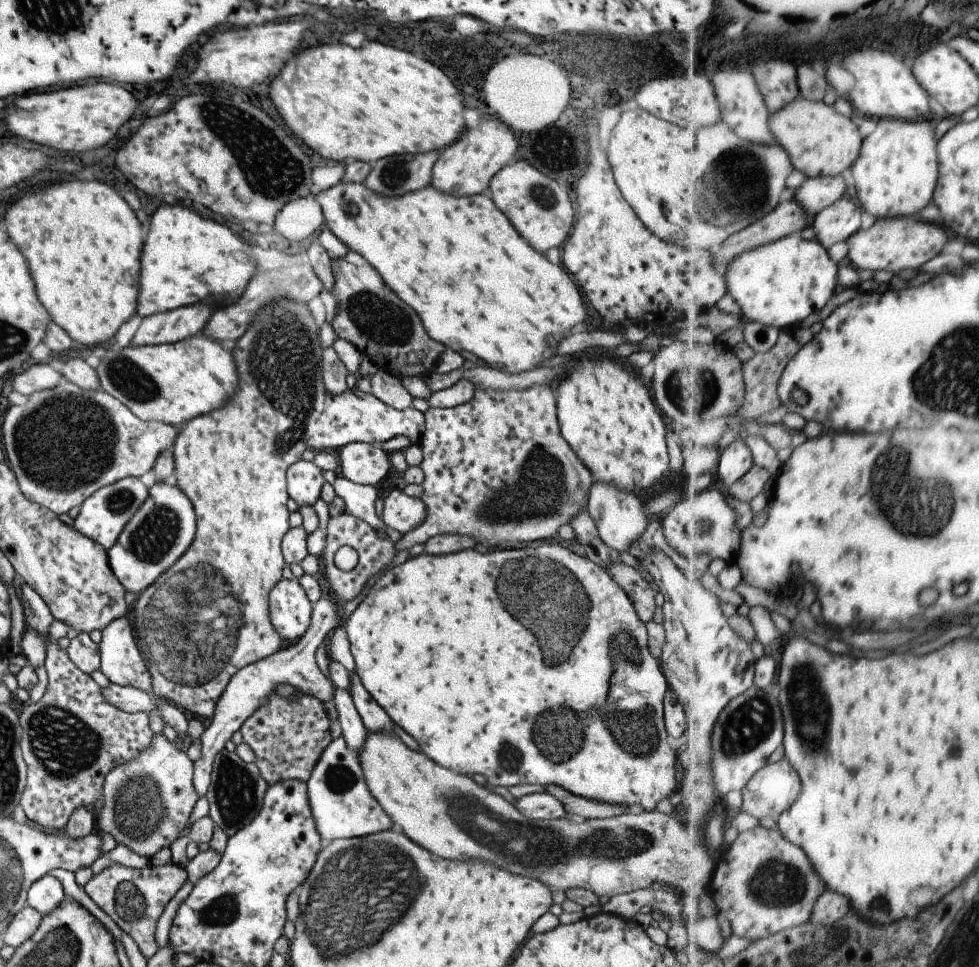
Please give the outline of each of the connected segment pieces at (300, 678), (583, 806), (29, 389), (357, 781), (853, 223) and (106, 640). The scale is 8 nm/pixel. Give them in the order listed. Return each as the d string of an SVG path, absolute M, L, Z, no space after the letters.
M333 598L319 599L312 603L309 626L296 641L286 643L282 649L276 650L273 654L244 666L227 681L221 696L215 701L213 714L206 721L204 731L199 735L201 758L193 762L192 774L192 785L198 798L206 794L210 783L211 763L215 754L223 749L223 744L229 740L231 734L239 730L243 721L249 718L278 686L290 686L300 693L300 696L313 697L320 700L321 704L332 699L331 684L319 671L313 652L322 641L326 640L335 627L341 625L340 614L339 606L335 604Z
M545 785L544 792L553 795L553 798L564 806L567 814L575 814L575 816L581 816L581 818L585 819L602 819L629 812L627 807L608 805L584 799L560 789L558 786Z
M42 362L34 363L26 370L15 371L7 387L12 386L12 390L28 396L35 391L53 388L63 380L65 379L58 373L56 365Z
M341 735L329 741L321 751L305 783L308 786L308 803L323 842L362 837L394 828L369 794L356 754L344 743Z
M842 198L834 205L828 206L814 218L812 226L815 232L814 238L823 243L827 249L839 242L846 242L863 224L862 209L853 200L847 200L847 198Z
M123 615L119 618L114 618L99 633L100 641L97 644L100 654L99 670L105 675L105 678L110 683L115 683L119 686L132 686L143 692L151 693L150 674L139 652L132 624L129 623L127 617Z

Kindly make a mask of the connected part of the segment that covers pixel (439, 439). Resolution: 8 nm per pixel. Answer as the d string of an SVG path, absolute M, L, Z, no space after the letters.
M533 385L531 387L527 387L521 390L509 389L506 391L500 391L491 388L481 388L475 387L473 389L472 397L463 404L446 408L446 409L434 409L429 407L424 413L424 426L421 433L421 436L417 442L417 446L421 449L422 459L418 464L421 467L423 473L423 480L421 481L421 486L423 491L421 493L420 499L424 502L426 506L426 517L424 521L420 523L419 526L416 526L413 530L410 530L408 533L402 534L396 543L393 543L396 546L396 552L398 552L402 548L409 549L414 544L424 543L427 539L437 535L467 535L475 537L478 542L480 540L487 540L487 544L499 544L499 540L503 540L503 542L535 542L535 540L547 540L547 538L552 538L557 535L558 528L561 525L567 524L570 521L571 517L574 517L583 507L586 506L586 500L589 496L590 486L593 482L592 474L588 471L588 468L577 458L577 455L573 452L573 449L564 441L564 438L561 436L558 422L556 419L556 398L553 397L551 393L551 389L549 389L548 385Z

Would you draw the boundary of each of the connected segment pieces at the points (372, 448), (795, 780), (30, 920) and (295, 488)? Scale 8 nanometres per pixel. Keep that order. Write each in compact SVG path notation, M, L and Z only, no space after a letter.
M347 443L335 454L339 474L356 485L377 484L390 469L388 453L375 444Z
M786 759L765 765L742 790L742 810L759 820L778 818L794 805L802 792L801 778Z
M26 904L13 915L1 933L3 944L14 948L23 944L37 930L41 917L42 914Z
M298 460L286 470L286 491L300 506L312 504L320 498L321 485L324 482L321 471L311 461Z

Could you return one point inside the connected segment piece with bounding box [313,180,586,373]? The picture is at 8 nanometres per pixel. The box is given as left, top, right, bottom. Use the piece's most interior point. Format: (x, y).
(478, 289)

